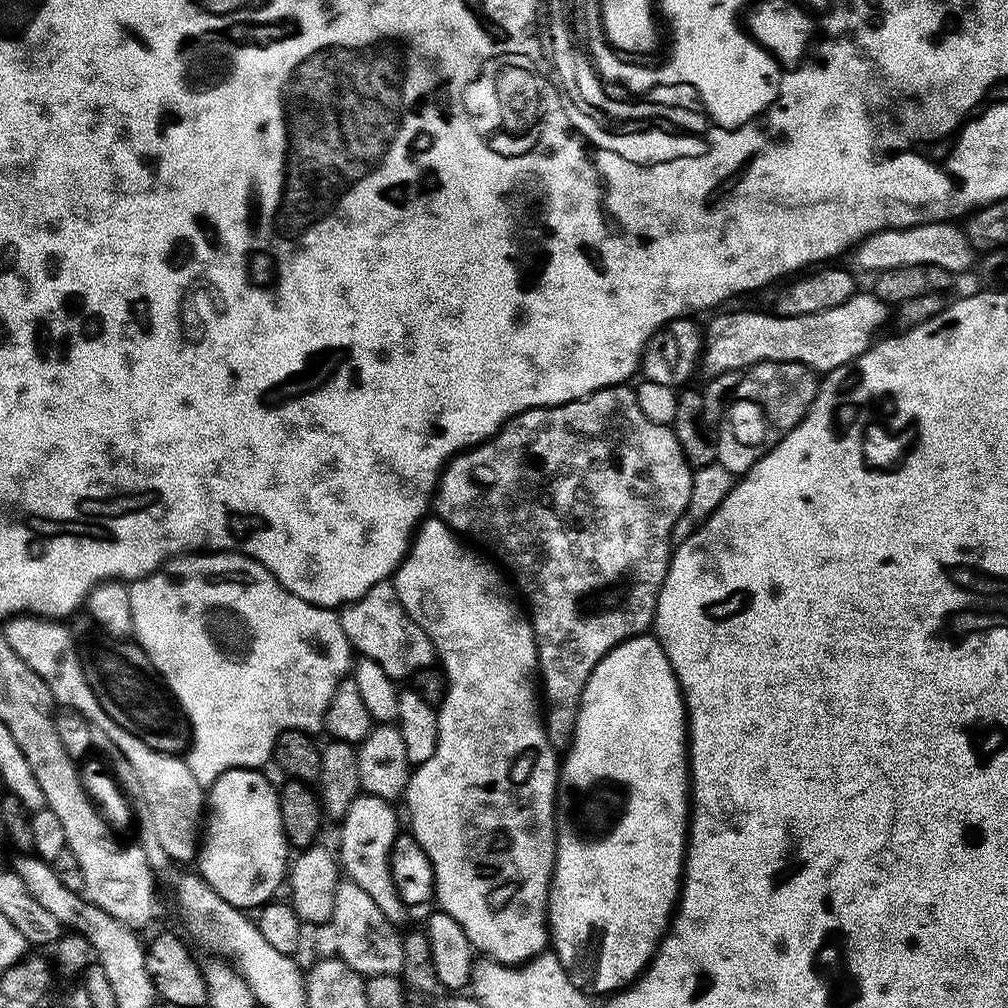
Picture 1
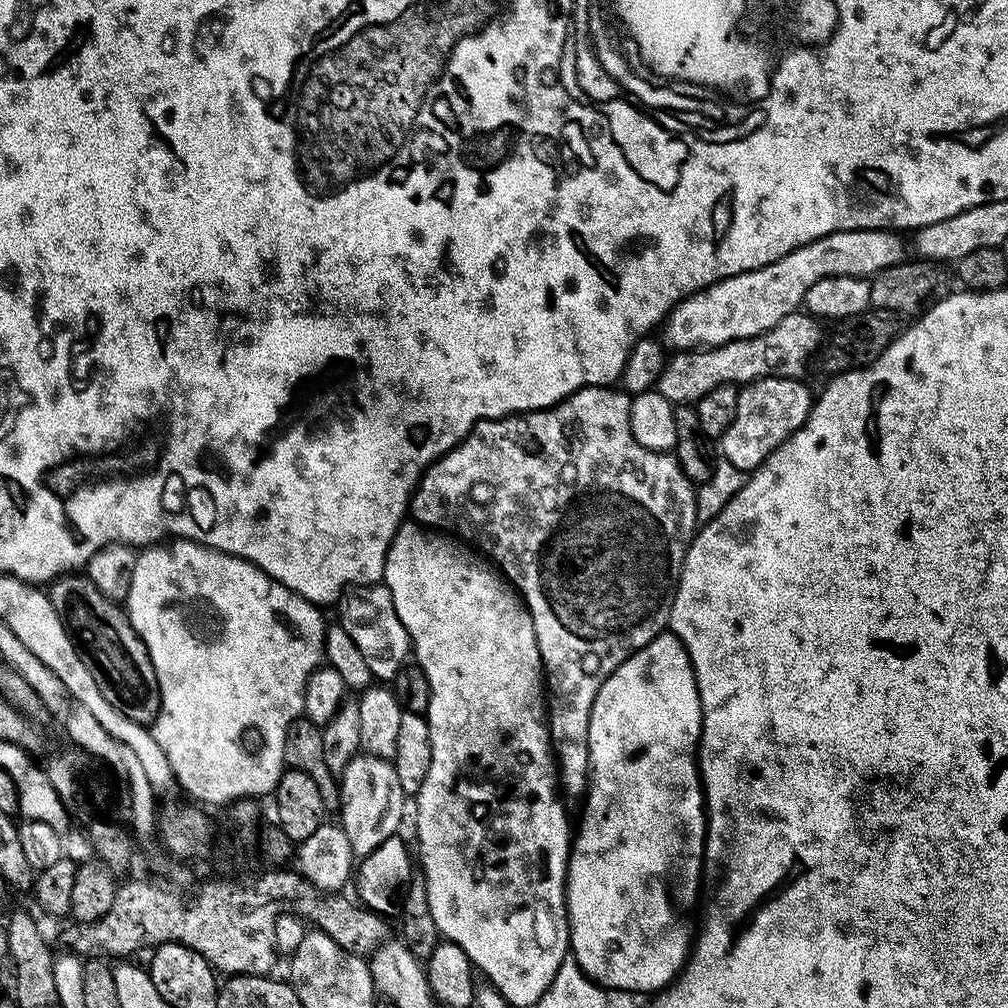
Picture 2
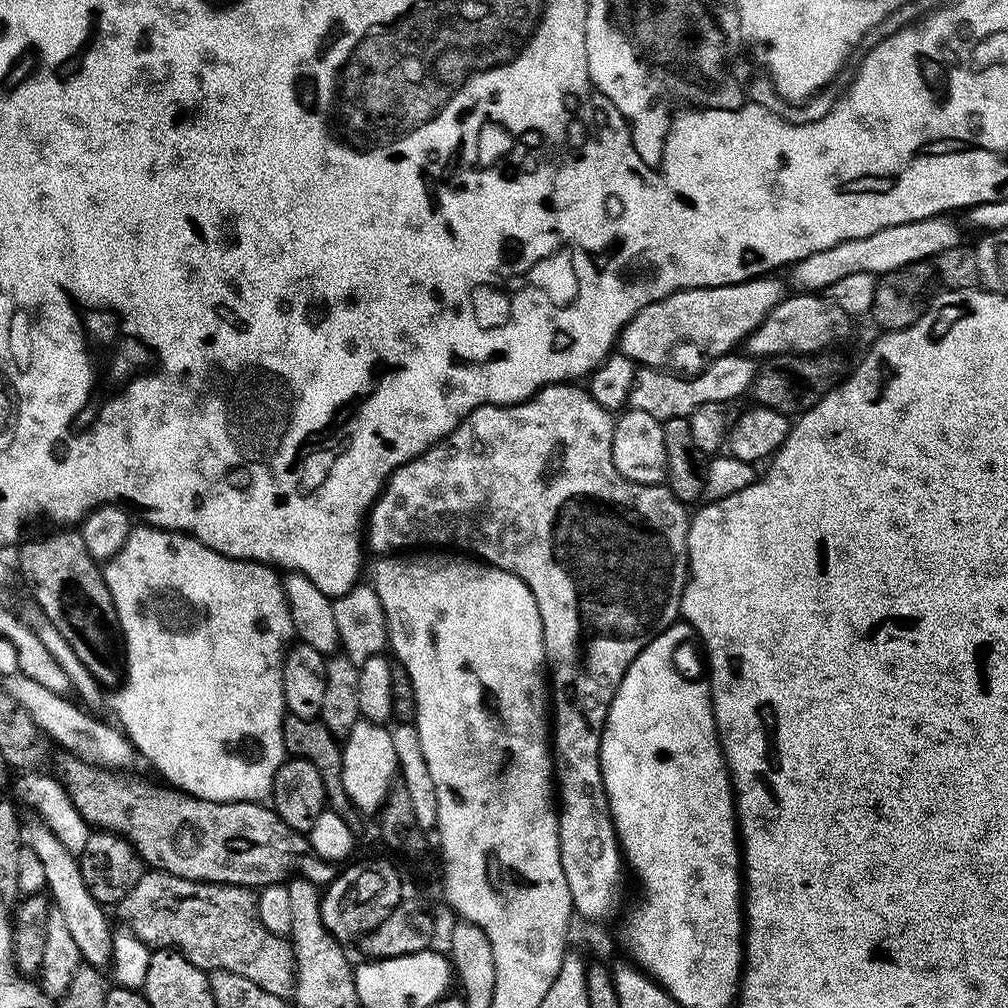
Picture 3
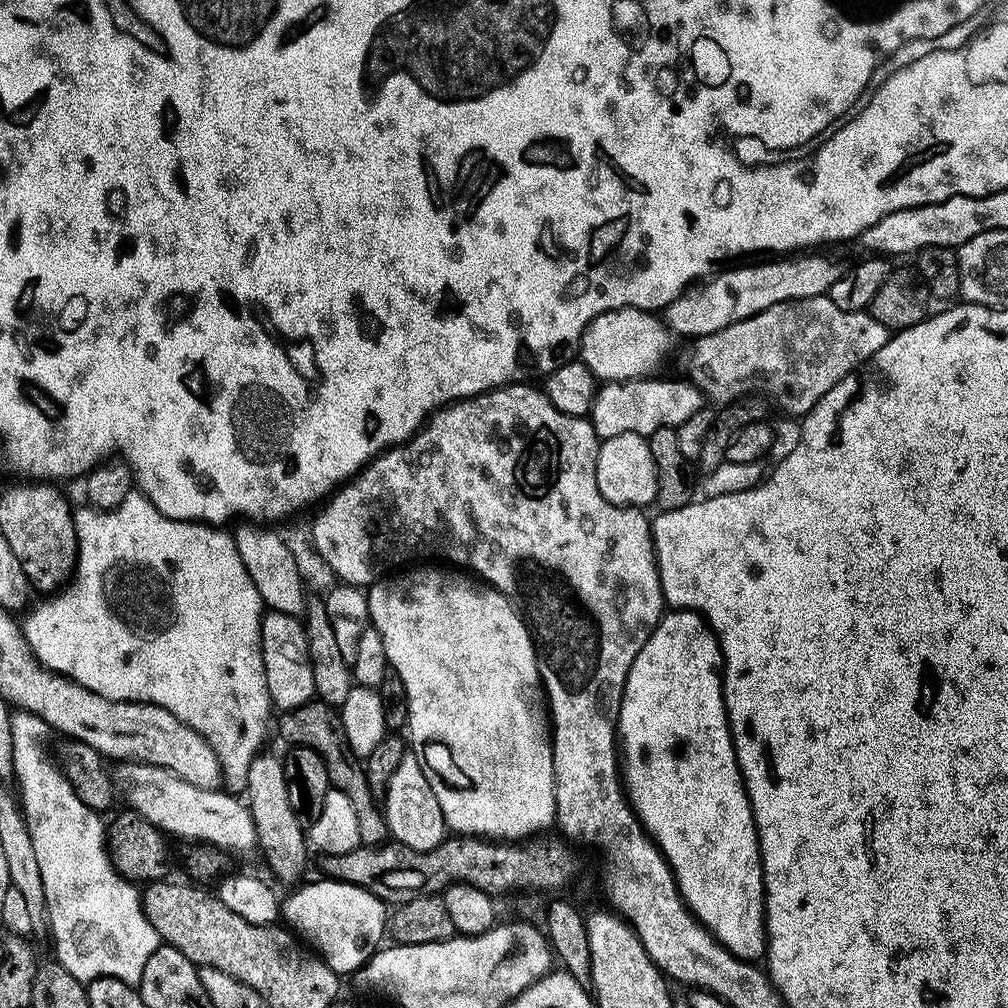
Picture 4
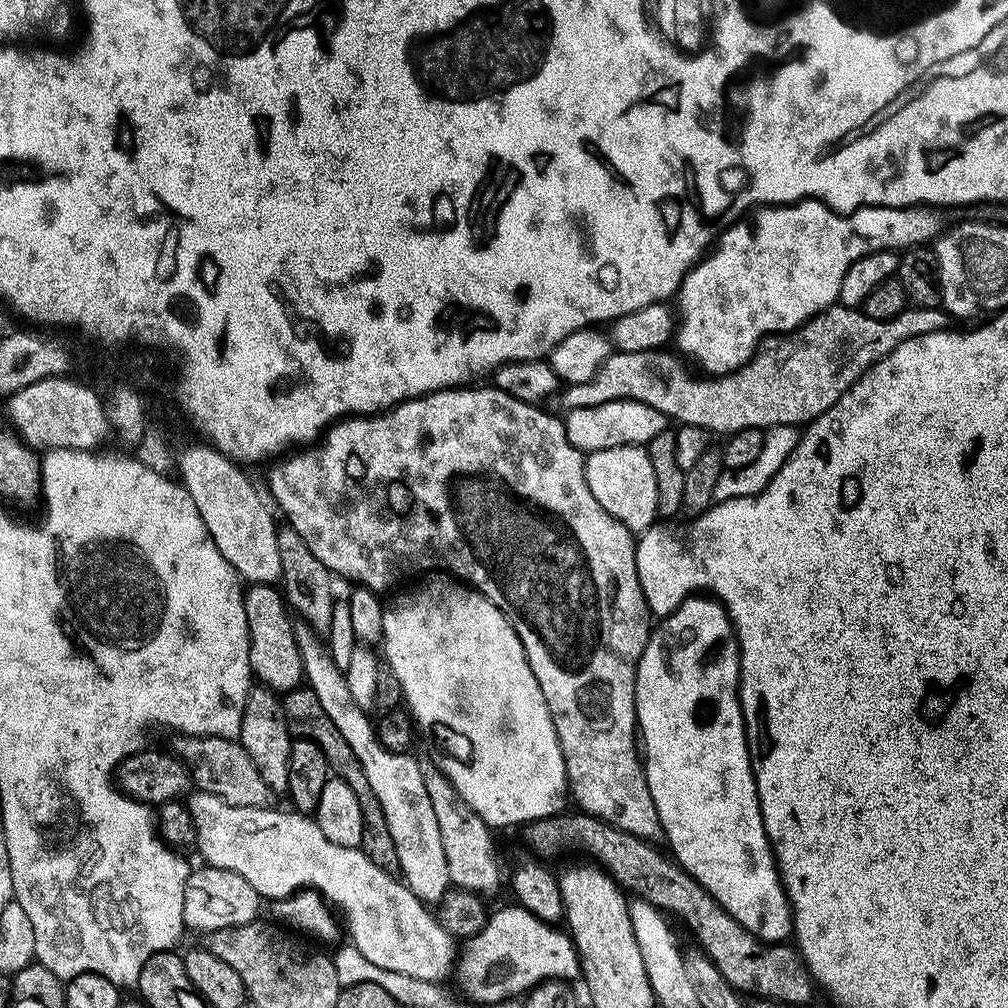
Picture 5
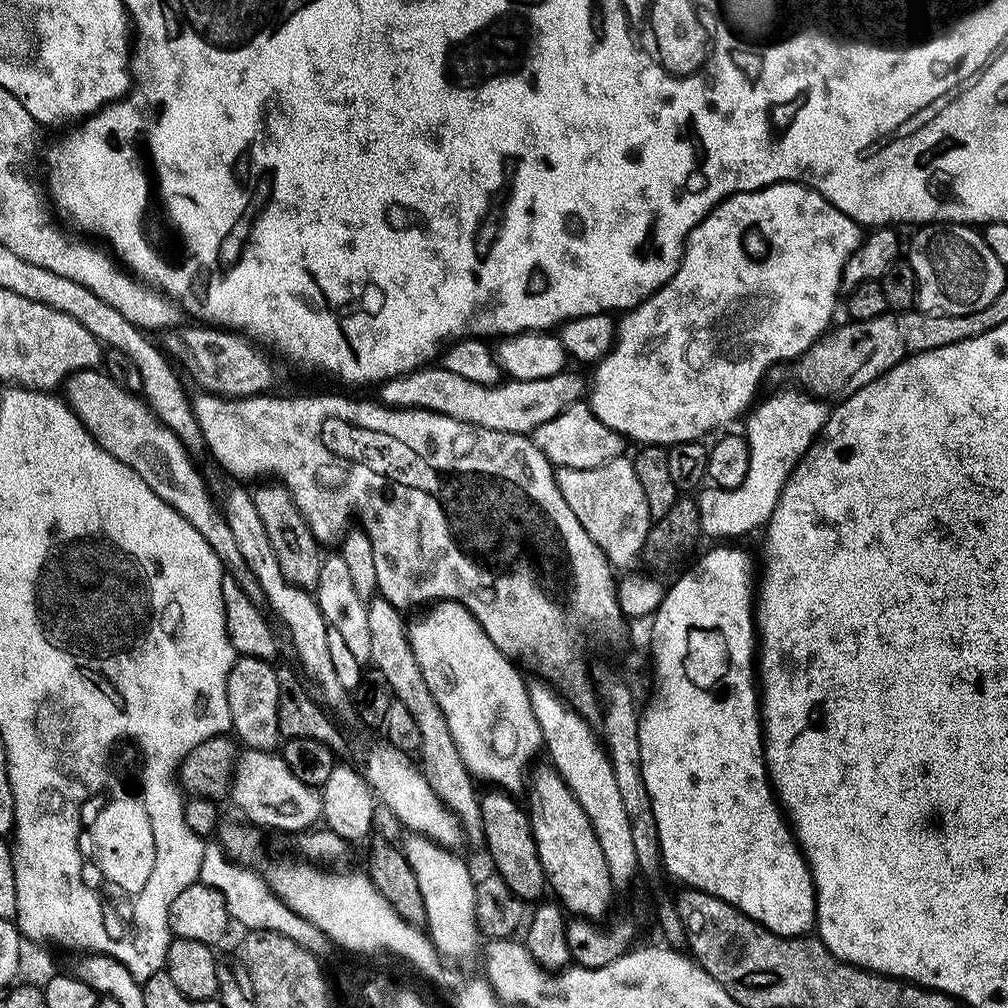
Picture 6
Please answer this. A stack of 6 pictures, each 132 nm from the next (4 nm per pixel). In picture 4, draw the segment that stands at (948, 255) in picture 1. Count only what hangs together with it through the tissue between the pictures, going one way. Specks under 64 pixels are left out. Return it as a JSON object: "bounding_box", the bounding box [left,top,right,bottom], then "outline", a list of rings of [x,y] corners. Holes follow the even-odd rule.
{"bounding_box":[578,308,673,382],"outline":[[[615,308],[606,310],[589,322],[580,335],[578,359],[592,371],[600,382],[613,380],[639,380],[652,372],[672,348],[673,333],[659,315],[643,308]]]}

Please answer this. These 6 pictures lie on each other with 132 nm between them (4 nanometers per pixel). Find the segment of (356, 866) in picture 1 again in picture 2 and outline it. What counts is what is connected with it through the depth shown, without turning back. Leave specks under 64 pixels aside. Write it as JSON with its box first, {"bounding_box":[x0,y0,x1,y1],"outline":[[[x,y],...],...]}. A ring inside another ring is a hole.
{"bounding_box":[338,754,406,858],"outline":[[[367,754],[355,756],[339,777],[340,810],[338,823],[350,838],[352,855],[363,858],[378,850],[386,838],[401,831],[400,819],[404,816],[406,797],[398,782],[395,763],[391,760],[374,758]]]}

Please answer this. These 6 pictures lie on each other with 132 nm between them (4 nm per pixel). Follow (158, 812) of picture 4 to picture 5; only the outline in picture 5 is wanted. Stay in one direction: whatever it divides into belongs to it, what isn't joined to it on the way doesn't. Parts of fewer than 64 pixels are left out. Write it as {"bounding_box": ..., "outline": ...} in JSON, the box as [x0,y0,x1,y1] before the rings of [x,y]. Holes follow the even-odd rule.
{"bounding_box":[186,790,458,982],"outline":[[[199,790],[193,791],[187,797],[186,805],[196,831],[195,847],[200,848],[204,855],[205,865],[242,874],[242,878],[246,878],[246,882],[250,882],[250,886],[254,886],[254,890],[260,893],[261,897],[272,896],[273,901],[283,900],[285,896],[301,890],[319,892],[339,913],[342,920],[344,915],[343,923],[346,925],[347,935],[348,932],[352,935],[352,947],[360,951],[362,958],[370,958],[374,966],[382,966],[382,970],[398,970],[398,974],[410,974],[419,980],[433,982],[443,981],[448,967],[450,972],[458,948],[452,945],[455,944],[454,938],[441,926],[424,901],[419,900],[408,889],[408,885],[397,879],[393,873],[374,866],[374,862],[370,862],[370,858],[366,858],[366,854],[359,848],[347,848],[330,842],[311,815],[295,810],[279,812],[272,808],[273,806],[230,806],[222,802],[222,798]]]}

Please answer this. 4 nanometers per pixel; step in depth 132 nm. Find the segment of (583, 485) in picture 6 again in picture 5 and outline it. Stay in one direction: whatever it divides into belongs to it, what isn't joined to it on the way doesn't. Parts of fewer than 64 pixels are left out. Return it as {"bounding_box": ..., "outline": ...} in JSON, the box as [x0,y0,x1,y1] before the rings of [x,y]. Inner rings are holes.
{"bounding_box":[584,444,658,534],"outline":[[[627,444],[587,453],[584,481],[590,488],[590,494],[598,500],[598,506],[627,526],[629,532],[639,534],[657,523],[658,482],[654,482],[654,466],[650,466],[647,447]]]}

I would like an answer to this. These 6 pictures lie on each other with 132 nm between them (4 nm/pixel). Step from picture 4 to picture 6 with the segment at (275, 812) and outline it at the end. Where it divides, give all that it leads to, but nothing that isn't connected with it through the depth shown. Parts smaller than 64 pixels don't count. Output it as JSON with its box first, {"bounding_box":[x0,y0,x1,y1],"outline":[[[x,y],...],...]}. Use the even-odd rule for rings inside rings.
{"bounding_box":[226,655,281,752],"outline":[[[237,655],[226,684],[226,702],[230,706],[230,725],[235,739],[245,749],[276,752],[281,747],[278,671],[269,661]]]}

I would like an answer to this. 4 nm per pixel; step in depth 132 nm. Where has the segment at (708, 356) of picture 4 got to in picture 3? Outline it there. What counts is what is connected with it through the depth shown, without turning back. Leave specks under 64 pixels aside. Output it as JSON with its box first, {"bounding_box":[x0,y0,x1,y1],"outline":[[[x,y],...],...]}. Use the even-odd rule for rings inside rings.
{"bounding_box":[742,294,853,358],"outline":[[[820,294],[796,295],[800,296],[785,295],[780,304],[774,306],[774,310],[770,310],[768,317],[748,335],[747,340],[742,345],[743,351],[747,355],[753,358],[771,358],[773,356],[787,356],[789,354],[823,353],[825,350],[832,348],[831,344],[835,340],[844,340],[851,334],[853,321],[845,312],[838,310],[838,306],[834,306],[831,300]]]}

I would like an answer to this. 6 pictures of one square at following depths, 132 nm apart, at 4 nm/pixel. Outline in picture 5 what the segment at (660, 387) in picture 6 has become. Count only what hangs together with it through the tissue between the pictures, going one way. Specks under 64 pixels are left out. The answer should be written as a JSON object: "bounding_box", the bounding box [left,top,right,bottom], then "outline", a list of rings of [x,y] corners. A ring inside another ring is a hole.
{"bounding_box":[674,200,945,377],"outline":[[[797,200],[795,204],[757,207],[747,218],[737,219],[740,221],[730,225],[721,236],[719,233],[711,251],[697,260],[696,265],[684,275],[674,300],[678,313],[678,323],[674,328],[675,351],[693,365],[696,363],[701,368],[699,371],[709,377],[738,371],[756,352],[765,336],[792,332],[819,312],[833,307],[840,299],[846,270],[850,270],[858,258],[883,248],[907,250],[935,241],[945,227],[943,218],[936,212],[939,211],[932,206],[865,206],[845,214],[827,208],[820,200]]]}

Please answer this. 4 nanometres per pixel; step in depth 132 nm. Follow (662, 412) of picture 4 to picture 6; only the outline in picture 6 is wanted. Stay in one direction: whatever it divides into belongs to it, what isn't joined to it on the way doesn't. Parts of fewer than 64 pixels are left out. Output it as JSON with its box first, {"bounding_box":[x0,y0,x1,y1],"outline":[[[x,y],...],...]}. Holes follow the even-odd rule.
{"bounding_box":[534,402,625,469],"outline":[[[584,402],[571,404],[566,411],[558,414],[558,418],[550,418],[550,422],[538,426],[534,439],[557,469],[597,468],[625,455],[625,437],[607,428]]]}

